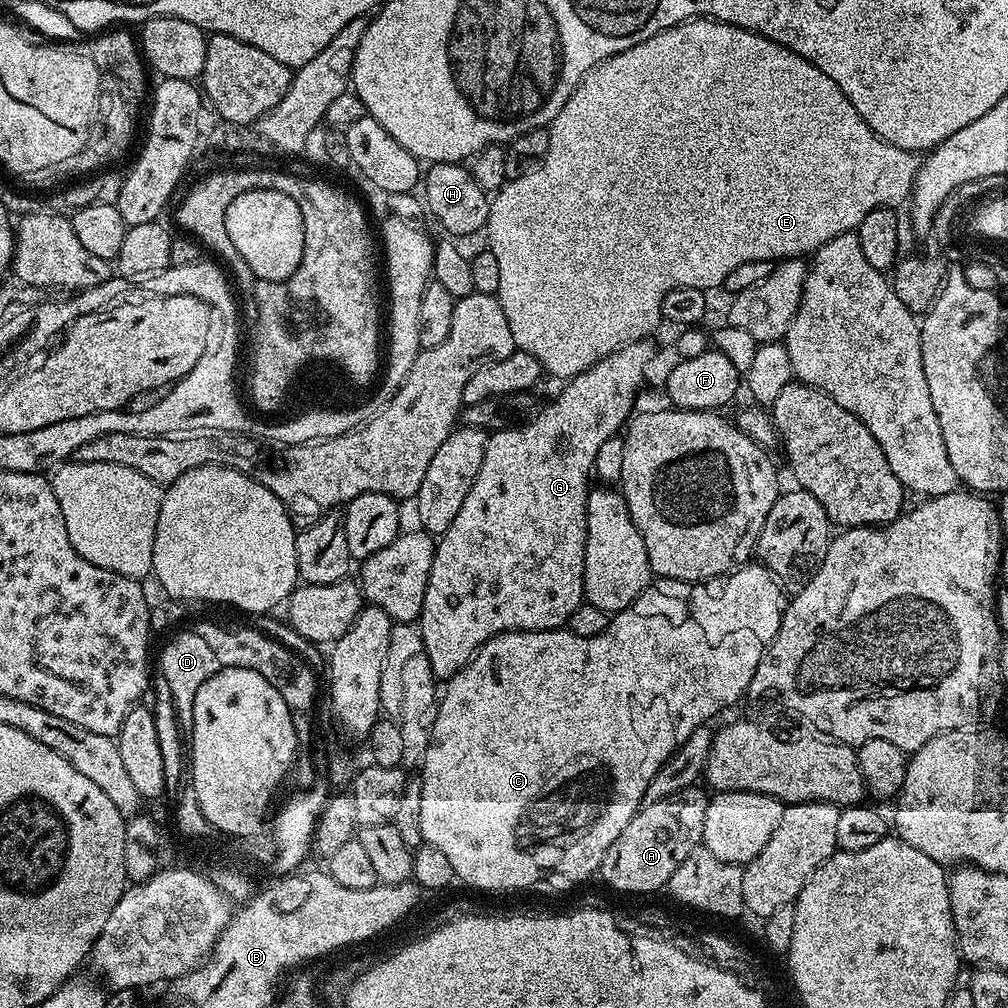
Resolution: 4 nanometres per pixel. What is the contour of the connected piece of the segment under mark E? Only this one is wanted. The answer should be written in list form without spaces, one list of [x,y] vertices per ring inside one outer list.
[[[711,18],[683,20],[681,24],[676,24],[672,28],[667,28],[650,38],[646,38],[646,42],[638,42],[638,46],[630,46],[630,50],[622,50],[610,57],[609,60],[603,60],[601,64],[597,64],[595,68],[590,69],[585,74],[582,82],[574,90],[574,94],[570,94],[570,98],[562,106],[562,110],[558,110],[558,114],[552,117],[547,129],[548,149],[544,157],[541,158],[540,164],[534,166],[534,170],[522,174],[522,178],[508,179],[497,192],[491,193],[488,201],[490,214],[486,225],[486,233],[488,232],[486,248],[487,251],[494,254],[494,258],[498,261],[498,290],[495,297],[499,300],[502,310],[506,314],[506,322],[510,322],[510,334],[514,334],[517,349],[526,354],[534,354],[534,358],[538,358],[541,369],[547,375],[549,372],[550,375],[557,376],[560,382],[567,382],[572,377],[582,374],[590,366],[594,366],[594,362],[606,358],[622,346],[632,344],[635,340],[651,337],[653,335],[651,332],[659,324],[662,324],[660,314],[662,298],[666,298],[666,294],[670,294],[670,290],[678,290],[678,286],[694,286],[705,290],[719,289],[730,270],[742,266],[742,262],[758,262],[759,260],[779,262],[792,257],[807,257],[826,242],[830,242],[830,238],[838,238],[838,234],[855,230],[862,222],[862,218],[866,218],[866,214],[870,214],[870,210],[896,208],[900,206],[903,200],[905,203],[911,195],[921,161],[921,157],[917,153],[902,150],[898,146],[886,142],[878,134],[874,134],[870,130],[870,126],[866,126],[862,114],[858,114],[858,110],[854,110],[854,106],[850,106],[850,98],[846,98],[846,94],[842,94],[842,90],[838,90],[838,82],[833,82],[828,75],[822,74],[822,70],[818,70],[818,66],[814,66],[806,58],[794,54],[794,50],[790,50],[781,44],[775,44],[770,38],[759,36],[756,32],[739,28],[733,24],[724,24],[720,20]]]

